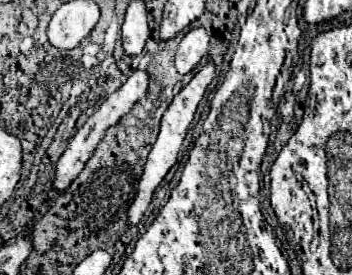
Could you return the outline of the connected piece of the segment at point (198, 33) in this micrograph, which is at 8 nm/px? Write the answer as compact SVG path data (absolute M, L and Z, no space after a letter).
M195 27L185 33L185 37L179 41L177 53L175 53L175 67L181 75L187 75L209 51L209 35L203 27Z

